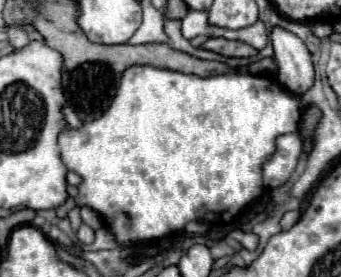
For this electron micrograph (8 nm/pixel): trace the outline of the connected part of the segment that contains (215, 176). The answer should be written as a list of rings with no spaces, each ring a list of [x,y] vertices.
[[[134,65],[124,71],[118,91],[116,91],[116,97],[102,117],[98,117],[92,123],[84,123],[82,129],[68,129],[60,135],[60,151],[62,151],[62,161],[66,163],[66,167],[70,171],[76,171],[84,179],[82,185],[78,187],[80,189],[80,195],[76,199],[78,205],[88,205],[90,209],[100,213],[106,229],[112,235],[116,235],[116,239],[120,243],[138,245],[142,241],[162,239],[170,233],[182,231],[188,221],[206,221],[206,223],[218,223],[218,225],[230,223],[246,205],[250,205],[252,201],[256,201],[262,195],[262,191],[264,191],[262,165],[274,155],[276,139],[284,133],[298,131],[298,123],[300,123],[298,97],[284,91],[284,87],[280,87],[278,81],[274,81],[274,79],[266,79],[266,77],[258,77],[258,75],[236,75],[236,73],[198,77],[198,75],[158,69],[158,67],[150,67],[150,65]]]

